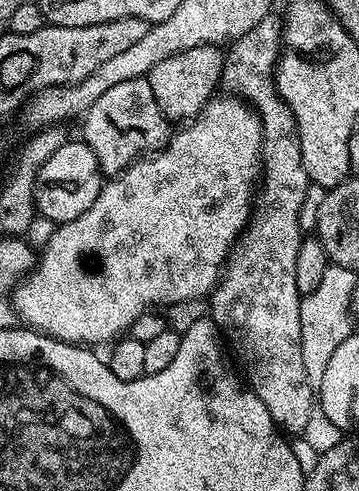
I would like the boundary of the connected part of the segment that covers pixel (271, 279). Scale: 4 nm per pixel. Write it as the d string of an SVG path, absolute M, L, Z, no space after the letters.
M272 17L264 18L242 37L238 37L227 48L224 68L220 74L223 90L229 96L239 97L260 117L260 129L264 140L260 144L262 156L262 178L254 195L254 206L243 235L229 253L222 268L219 283L212 288L210 318L220 331L223 342L236 358L235 366L243 382L266 405L277 428L285 432L303 432L306 421L310 421L314 410L314 391L306 377L306 365L302 365L302 321L300 320L301 295L294 285L294 264L298 262L300 232L300 210L308 199L310 180L300 152L300 138L296 132L296 119L288 110L280 94L276 92L276 62L280 60L282 27Z

